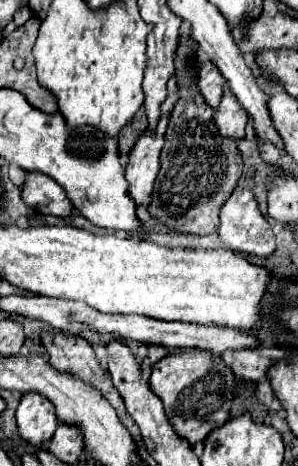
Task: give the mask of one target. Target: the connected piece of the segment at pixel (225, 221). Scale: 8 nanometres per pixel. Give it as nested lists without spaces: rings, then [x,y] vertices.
[[[236,188],[230,198],[220,208],[220,226],[218,226],[218,238],[220,242],[240,254],[254,254],[254,256],[268,256],[276,250],[274,234],[270,230],[270,224],[258,210],[258,202],[250,190]]]

